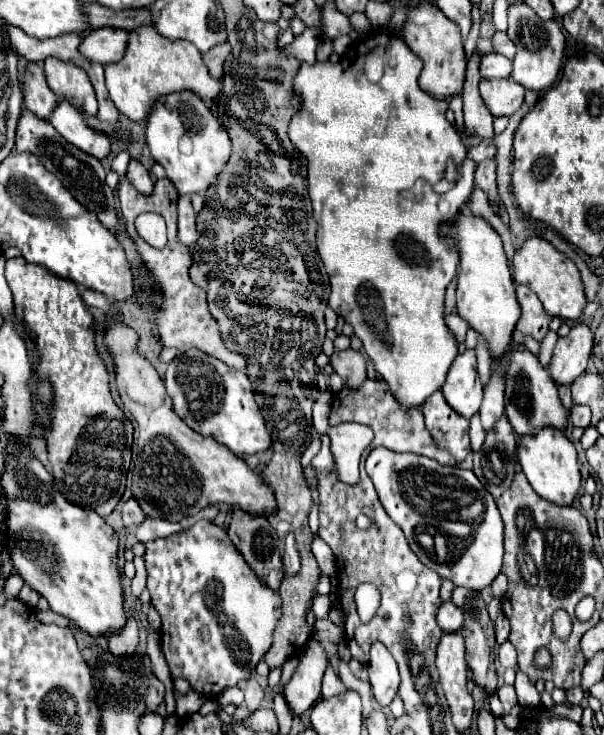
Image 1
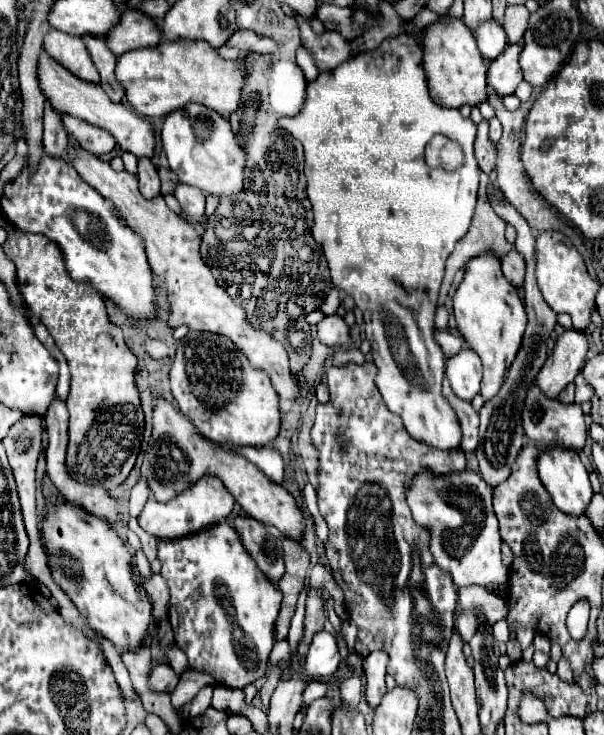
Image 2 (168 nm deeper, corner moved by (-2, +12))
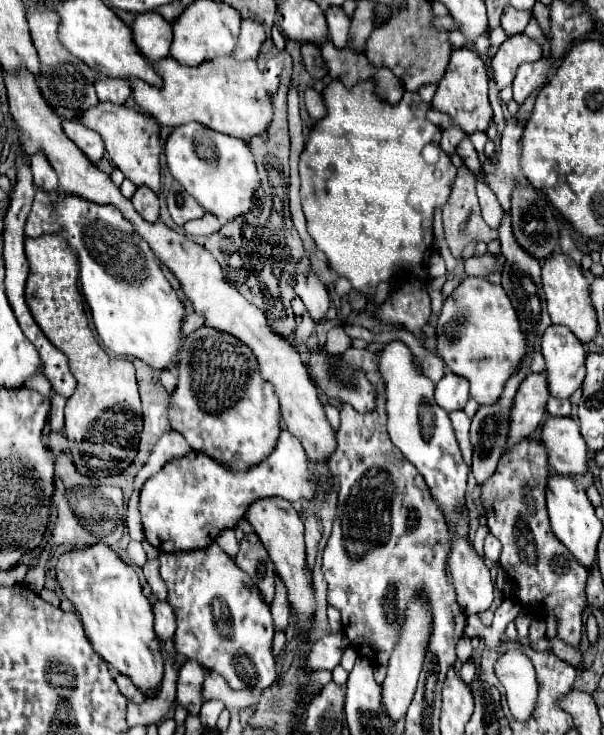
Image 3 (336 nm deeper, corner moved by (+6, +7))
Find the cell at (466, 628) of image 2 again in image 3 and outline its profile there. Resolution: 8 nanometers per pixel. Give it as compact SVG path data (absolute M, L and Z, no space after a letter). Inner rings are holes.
M461 637L459 645L457 645L457 657L459 657L461 663L471 661L471 657L473 657L473 647L471 647L471 639L469 639L469 637Z

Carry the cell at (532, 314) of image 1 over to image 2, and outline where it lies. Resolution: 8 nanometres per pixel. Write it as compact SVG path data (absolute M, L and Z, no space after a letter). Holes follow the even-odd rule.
M511 250L507 256L501 258L501 266L503 266L505 278L507 278L515 288L523 288L523 280L525 280L523 256L519 256L519 252Z

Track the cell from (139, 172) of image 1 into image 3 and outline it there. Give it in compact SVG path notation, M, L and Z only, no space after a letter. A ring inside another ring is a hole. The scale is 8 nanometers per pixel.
M137 187L135 195L133 195L133 205L135 209L141 213L141 217L149 223L155 223L159 219L159 199L157 195L147 189L147 187Z

